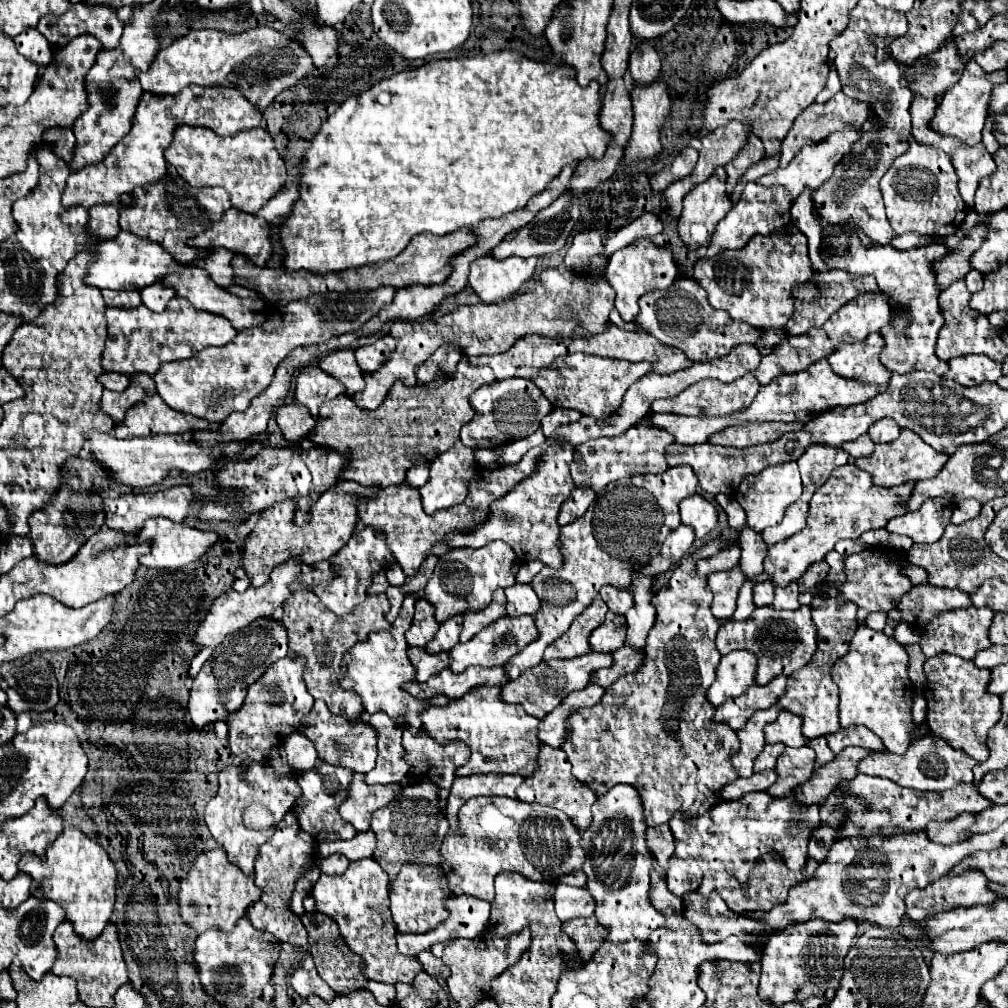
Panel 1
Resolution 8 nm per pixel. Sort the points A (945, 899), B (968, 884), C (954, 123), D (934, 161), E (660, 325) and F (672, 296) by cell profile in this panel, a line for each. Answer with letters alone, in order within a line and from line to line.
A B
C
D
E F

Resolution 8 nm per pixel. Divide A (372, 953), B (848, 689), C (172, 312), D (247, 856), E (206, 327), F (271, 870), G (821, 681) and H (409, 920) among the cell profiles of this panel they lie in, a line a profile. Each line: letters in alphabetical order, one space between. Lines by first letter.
A
B
C E
D
F
G
H

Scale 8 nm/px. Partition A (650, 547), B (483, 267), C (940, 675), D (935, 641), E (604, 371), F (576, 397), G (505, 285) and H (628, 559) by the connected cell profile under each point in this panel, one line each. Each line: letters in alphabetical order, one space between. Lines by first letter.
A H
B G
C
D
E F

